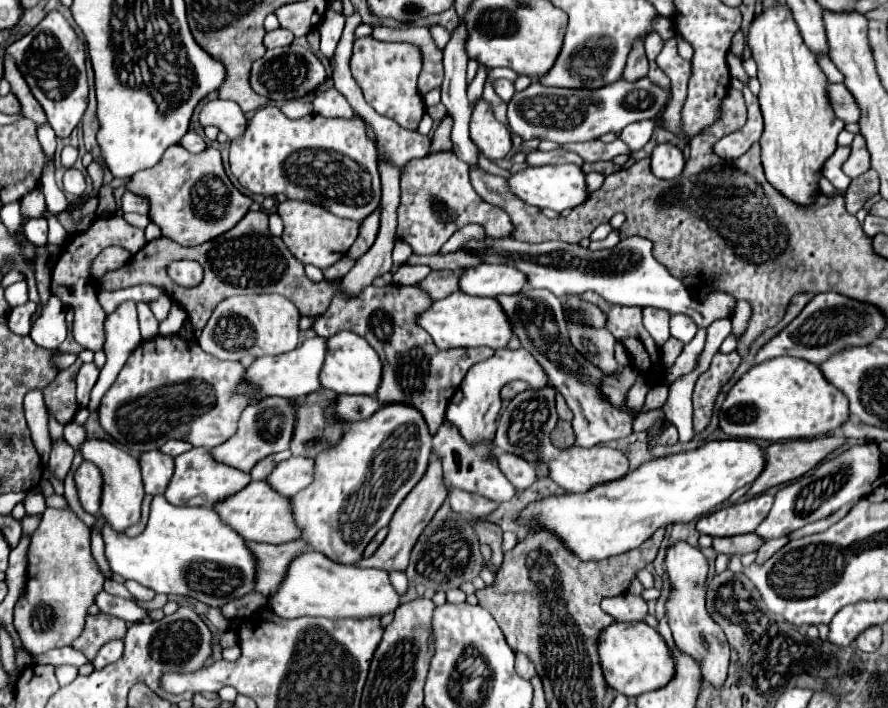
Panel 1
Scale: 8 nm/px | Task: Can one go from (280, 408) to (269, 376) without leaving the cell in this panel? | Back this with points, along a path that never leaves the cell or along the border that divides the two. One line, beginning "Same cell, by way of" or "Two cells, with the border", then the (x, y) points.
Two cells, with the border (251, 401), (259, 402), (269, 397), (284, 397), (287, 399), (294, 400)

